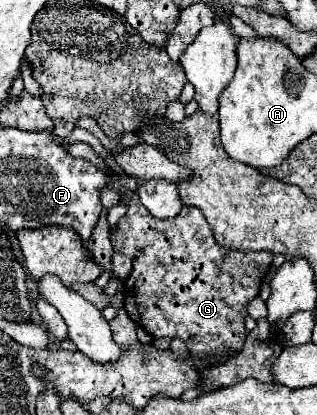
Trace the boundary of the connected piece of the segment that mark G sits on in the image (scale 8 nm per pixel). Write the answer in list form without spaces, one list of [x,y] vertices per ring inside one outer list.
[[[112,171],[108,177],[108,187],[116,189],[122,201],[126,201],[128,205],[128,213],[118,221],[118,229],[114,229],[110,239],[114,249],[128,255],[134,263],[134,269],[124,283],[124,309],[128,311],[132,321],[156,339],[182,339],[196,357],[204,357],[210,365],[228,361],[228,351],[240,351],[244,345],[246,305],[260,293],[262,279],[268,273],[274,255],[268,251],[240,253],[218,245],[204,215],[196,207],[184,205],[182,211],[172,219],[158,221],[154,217],[148,217],[148,211],[144,209],[144,205],[140,205],[138,195],[124,189]]]

